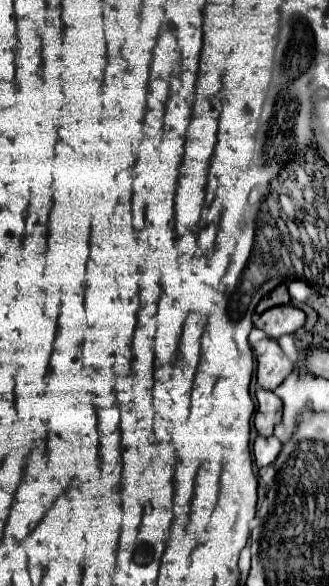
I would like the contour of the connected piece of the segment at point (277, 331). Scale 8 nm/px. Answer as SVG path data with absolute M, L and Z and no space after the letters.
M293 304L269 308L255 320L255 326L261 328L273 340L279 340L283 334L293 334L303 324L305 324L305 314Z

